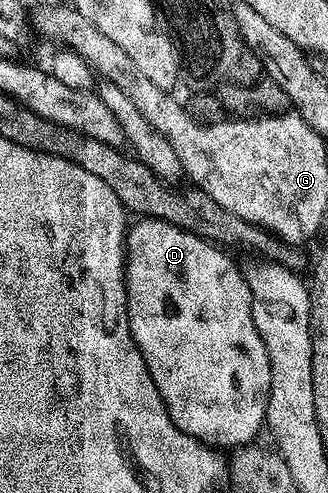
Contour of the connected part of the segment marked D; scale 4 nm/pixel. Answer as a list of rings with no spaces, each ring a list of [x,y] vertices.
[[[136,218],[130,224],[127,233],[127,245],[125,248],[127,316],[129,317],[131,332],[135,338],[135,344],[141,349],[141,357],[145,357],[145,365],[153,377],[153,385],[157,385],[157,393],[161,393],[173,425],[177,425],[177,429],[181,429],[186,435],[191,435],[197,440],[199,440],[199,399],[207,399],[207,391],[211,391],[211,395],[223,395],[223,399],[227,399],[227,395],[231,395],[231,399],[239,399],[239,391],[231,391],[231,387],[263,387],[263,391],[269,391],[271,388],[269,353],[263,347],[261,333],[257,333],[257,325],[253,323],[251,290],[247,284],[247,276],[241,270],[241,267],[238,267],[226,253],[228,254],[222,246],[204,239],[201,235],[194,235],[184,227],[178,227],[164,219]]]

